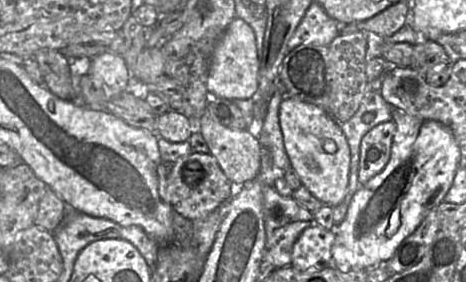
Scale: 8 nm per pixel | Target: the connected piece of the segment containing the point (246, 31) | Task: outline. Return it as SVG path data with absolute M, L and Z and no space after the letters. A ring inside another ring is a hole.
M235 17L215 45L207 78L207 90L211 97L255 101L259 69L260 61L257 55L255 33L246 22Z

